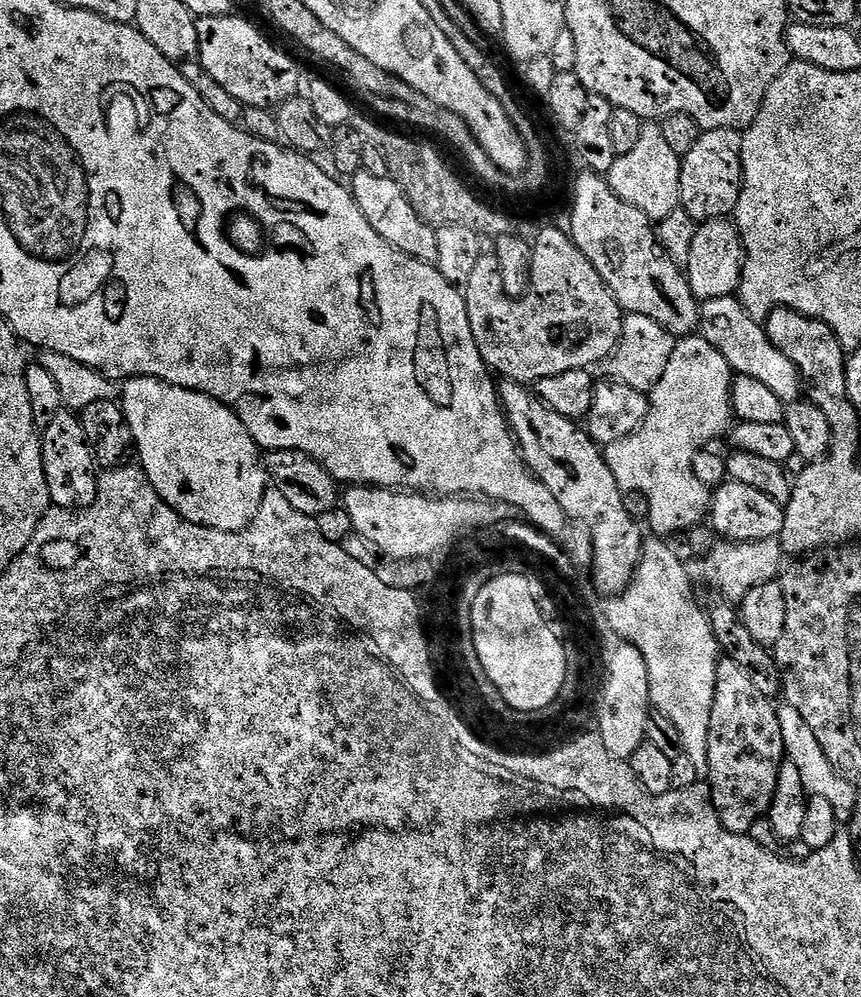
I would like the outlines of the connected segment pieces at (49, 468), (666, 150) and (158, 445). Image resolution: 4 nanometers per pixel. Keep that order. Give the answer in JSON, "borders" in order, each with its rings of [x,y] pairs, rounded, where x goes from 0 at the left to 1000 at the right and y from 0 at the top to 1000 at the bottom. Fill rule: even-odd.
{"borders":[[[[70,410],[51,430],[48,440],[50,447],[50,469],[59,505],[67,510],[92,513],[103,510],[114,495],[114,466],[100,443],[100,431],[95,431],[92,418],[79,410]]],[[[753,122],[747,125],[741,142],[738,143],[738,147],[734,147],[727,154],[717,155],[713,166],[708,166],[708,171],[704,174],[704,180],[708,187],[708,191],[713,191],[713,195],[718,195],[718,199],[722,199],[722,203],[732,203],[732,207],[746,211],[746,215],[750,215],[754,221],[764,223],[769,219],[777,217],[777,215],[783,215],[783,211],[791,209],[791,159],[790,155],[783,152],[782,147],[774,142],[768,125],[762,122]]],[[[156,377],[152,381],[143,382],[137,404],[139,408],[144,410],[144,418],[151,427],[157,456],[159,458],[163,456],[163,461],[160,461],[161,468],[167,470],[167,474],[171,475],[172,481],[179,487],[181,494],[184,494],[208,518],[226,526],[233,526],[249,532],[262,532],[264,534],[279,534],[286,528],[290,528],[290,524],[295,524],[295,516],[300,516],[300,508],[304,508],[307,492],[314,488],[311,470],[307,467],[304,450],[295,443],[290,431],[286,431],[286,427],[281,427],[276,415],[272,415],[269,409],[233,393],[216,391],[211,387],[202,387],[197,383],[185,381],[184,379],[174,379],[173,377]]]]}

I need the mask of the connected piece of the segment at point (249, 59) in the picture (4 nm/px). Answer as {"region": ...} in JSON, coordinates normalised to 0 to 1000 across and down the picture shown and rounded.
{"region":[[[274,15],[228,18],[231,42],[229,59],[236,69],[285,107],[324,107],[328,101],[347,93],[351,86],[348,70],[334,55],[316,45],[293,23]]]}

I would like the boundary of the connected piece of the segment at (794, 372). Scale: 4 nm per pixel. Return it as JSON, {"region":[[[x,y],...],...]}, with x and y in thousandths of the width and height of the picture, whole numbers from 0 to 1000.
{"region":[[[854,296],[816,302],[811,333],[820,343],[825,343],[825,347],[829,347],[829,351],[834,351],[836,360],[850,368],[855,377],[886,383],[912,406],[930,400],[931,382],[922,363],[918,363],[918,359],[894,343],[886,324],[872,317]]]}

